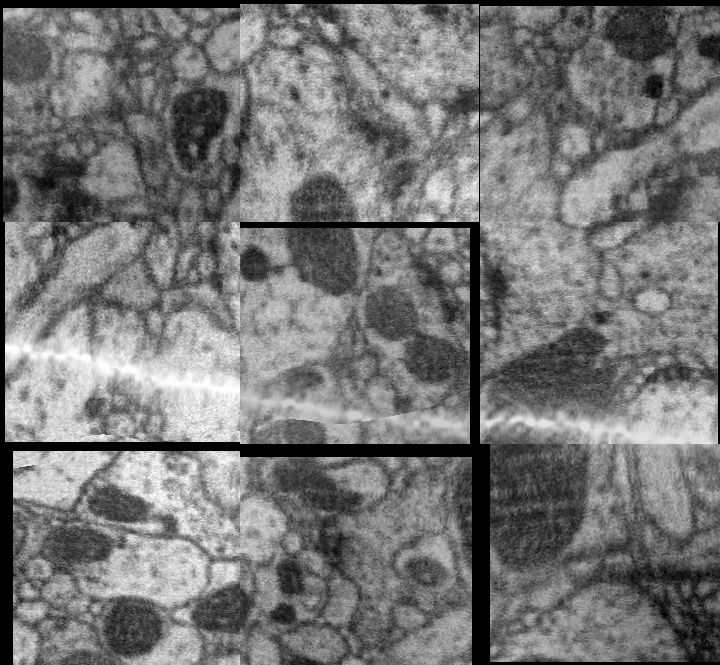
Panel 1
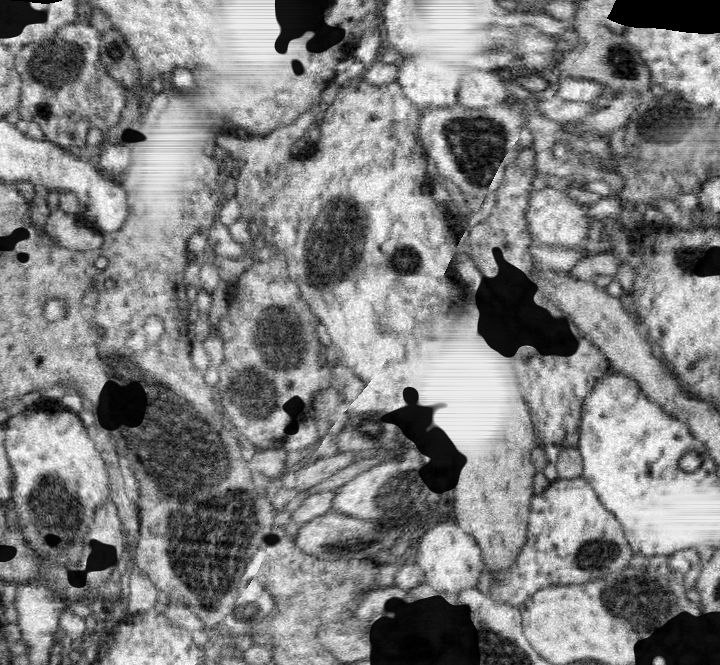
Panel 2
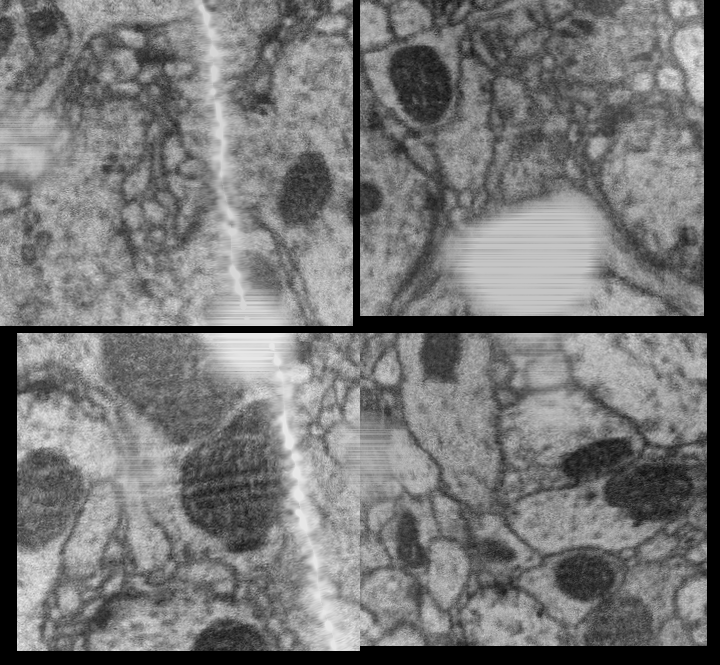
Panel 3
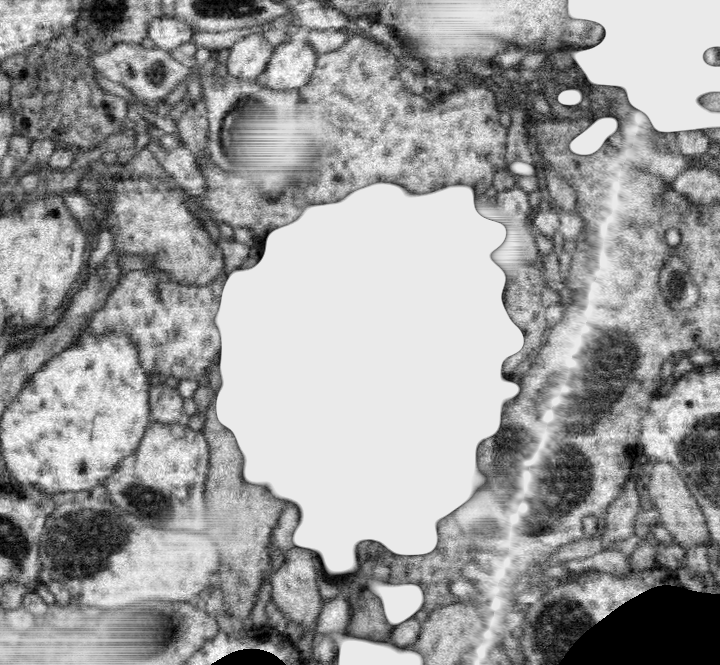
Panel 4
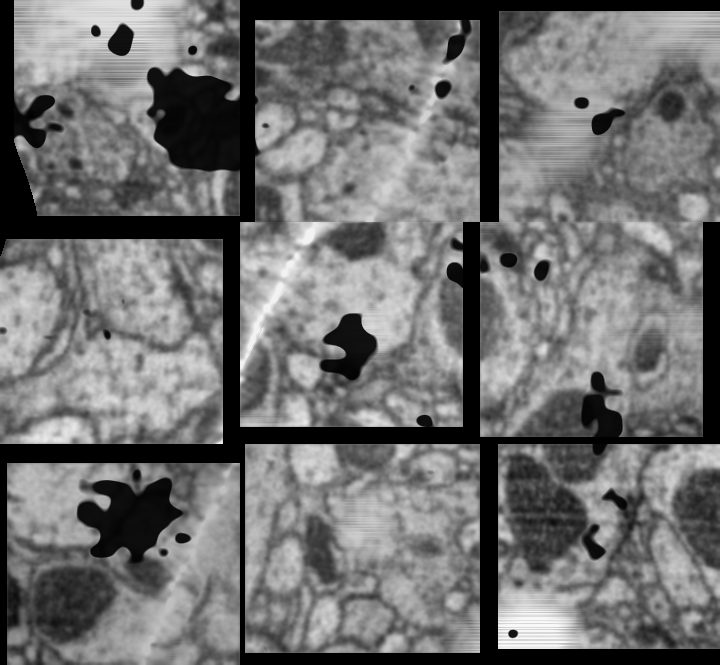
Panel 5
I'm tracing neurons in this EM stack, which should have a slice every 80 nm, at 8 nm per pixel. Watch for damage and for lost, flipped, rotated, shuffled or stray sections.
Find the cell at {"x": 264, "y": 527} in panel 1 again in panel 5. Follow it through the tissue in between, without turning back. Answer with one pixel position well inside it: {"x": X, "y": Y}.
{"x": 316, "y": 458}

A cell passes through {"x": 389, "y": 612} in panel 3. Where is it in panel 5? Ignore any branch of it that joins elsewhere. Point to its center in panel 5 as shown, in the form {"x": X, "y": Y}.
{"x": 368, "y": 619}

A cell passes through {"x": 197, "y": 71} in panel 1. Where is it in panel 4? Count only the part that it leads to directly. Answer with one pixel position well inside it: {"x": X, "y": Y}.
{"x": 251, "y": 56}

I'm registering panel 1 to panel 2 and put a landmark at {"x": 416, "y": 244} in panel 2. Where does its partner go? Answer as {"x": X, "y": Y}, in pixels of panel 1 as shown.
{"x": 245, "y": 246}

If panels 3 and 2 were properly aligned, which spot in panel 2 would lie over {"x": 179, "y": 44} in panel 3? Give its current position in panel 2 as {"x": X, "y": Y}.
{"x": 244, "y": 104}

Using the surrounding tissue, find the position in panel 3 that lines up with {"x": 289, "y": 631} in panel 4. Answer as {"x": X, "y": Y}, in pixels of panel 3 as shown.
{"x": 461, "y": 591}

